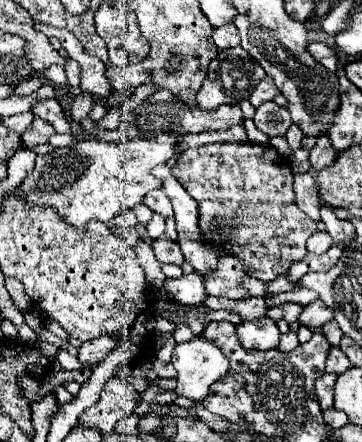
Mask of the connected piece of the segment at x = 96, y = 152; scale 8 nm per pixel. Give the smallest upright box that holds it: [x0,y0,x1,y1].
[22,133,180,227]

